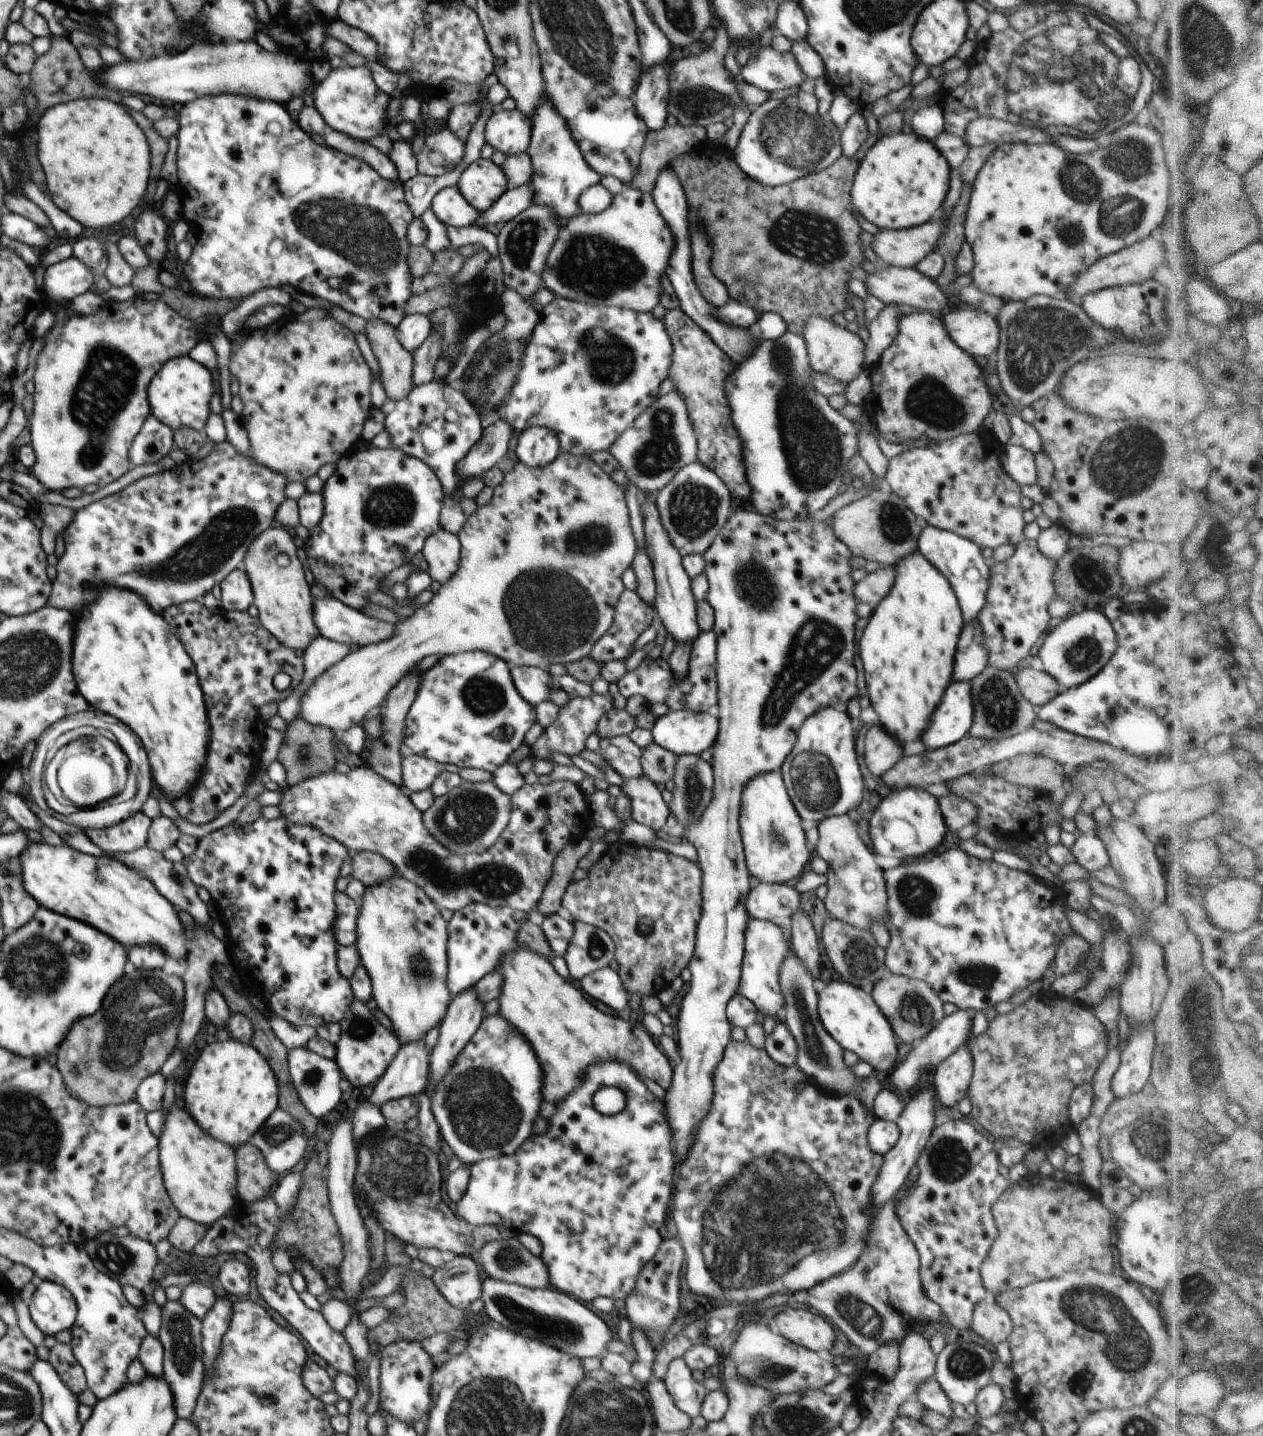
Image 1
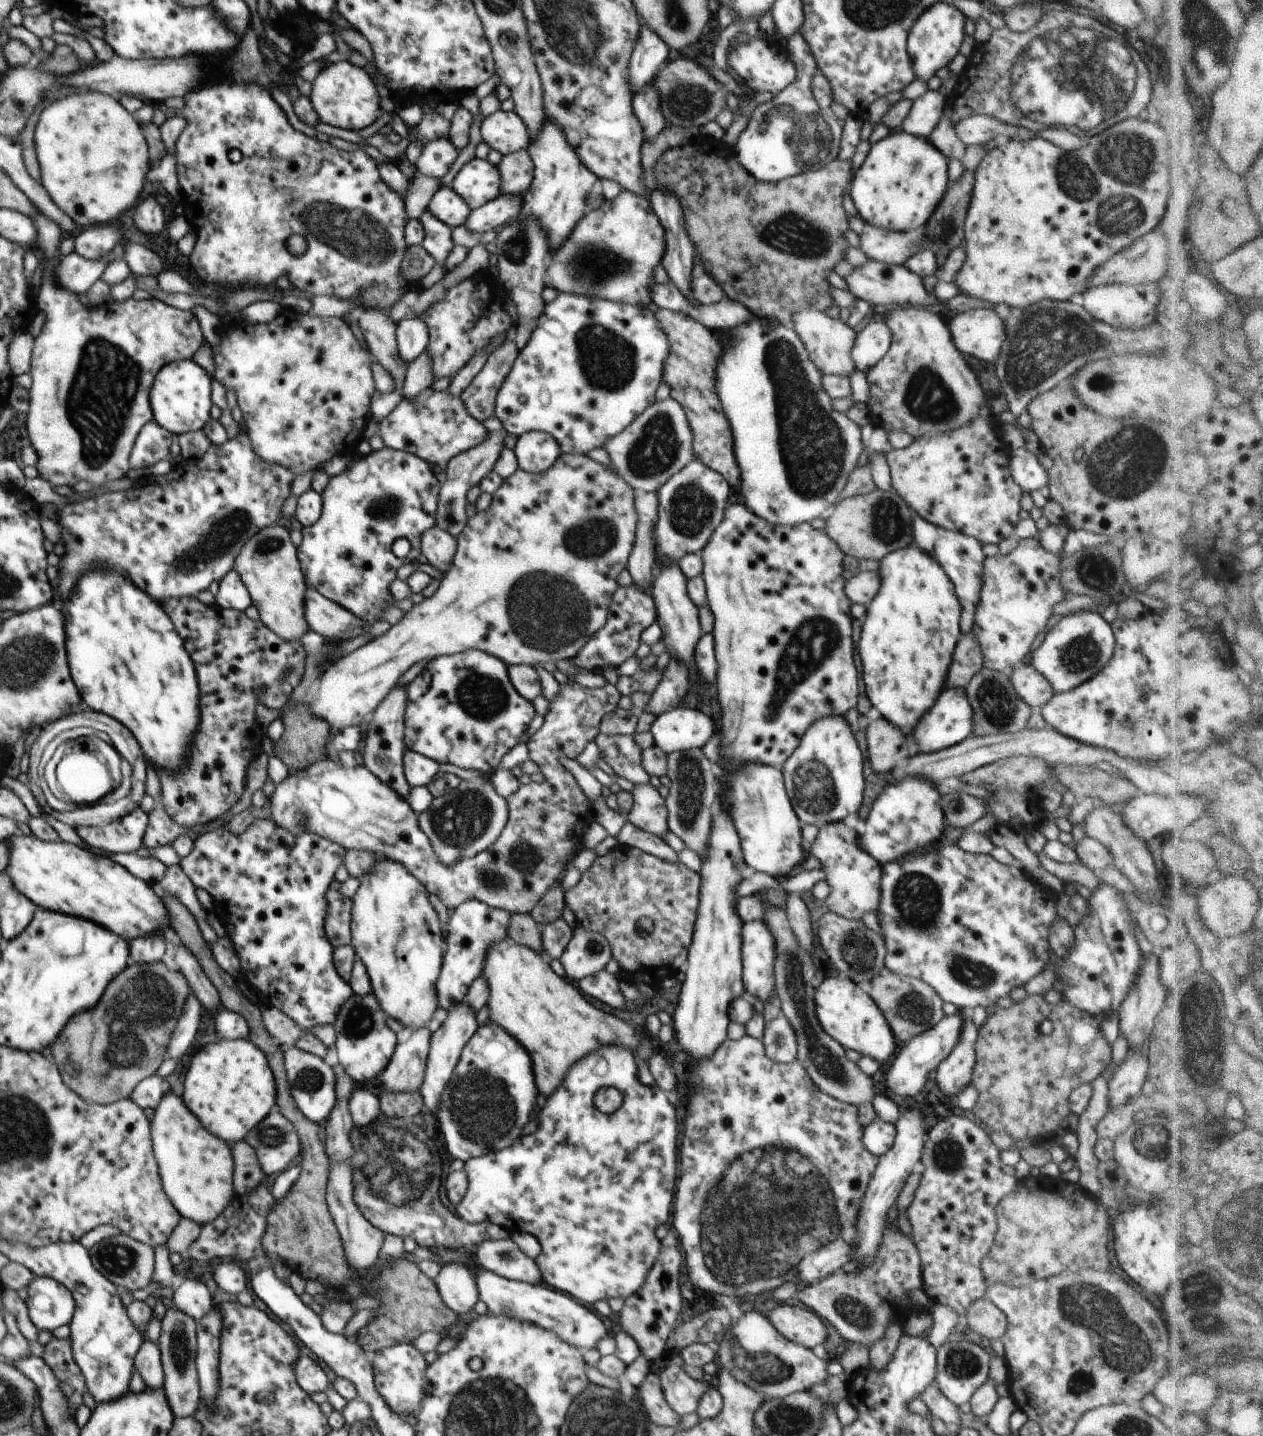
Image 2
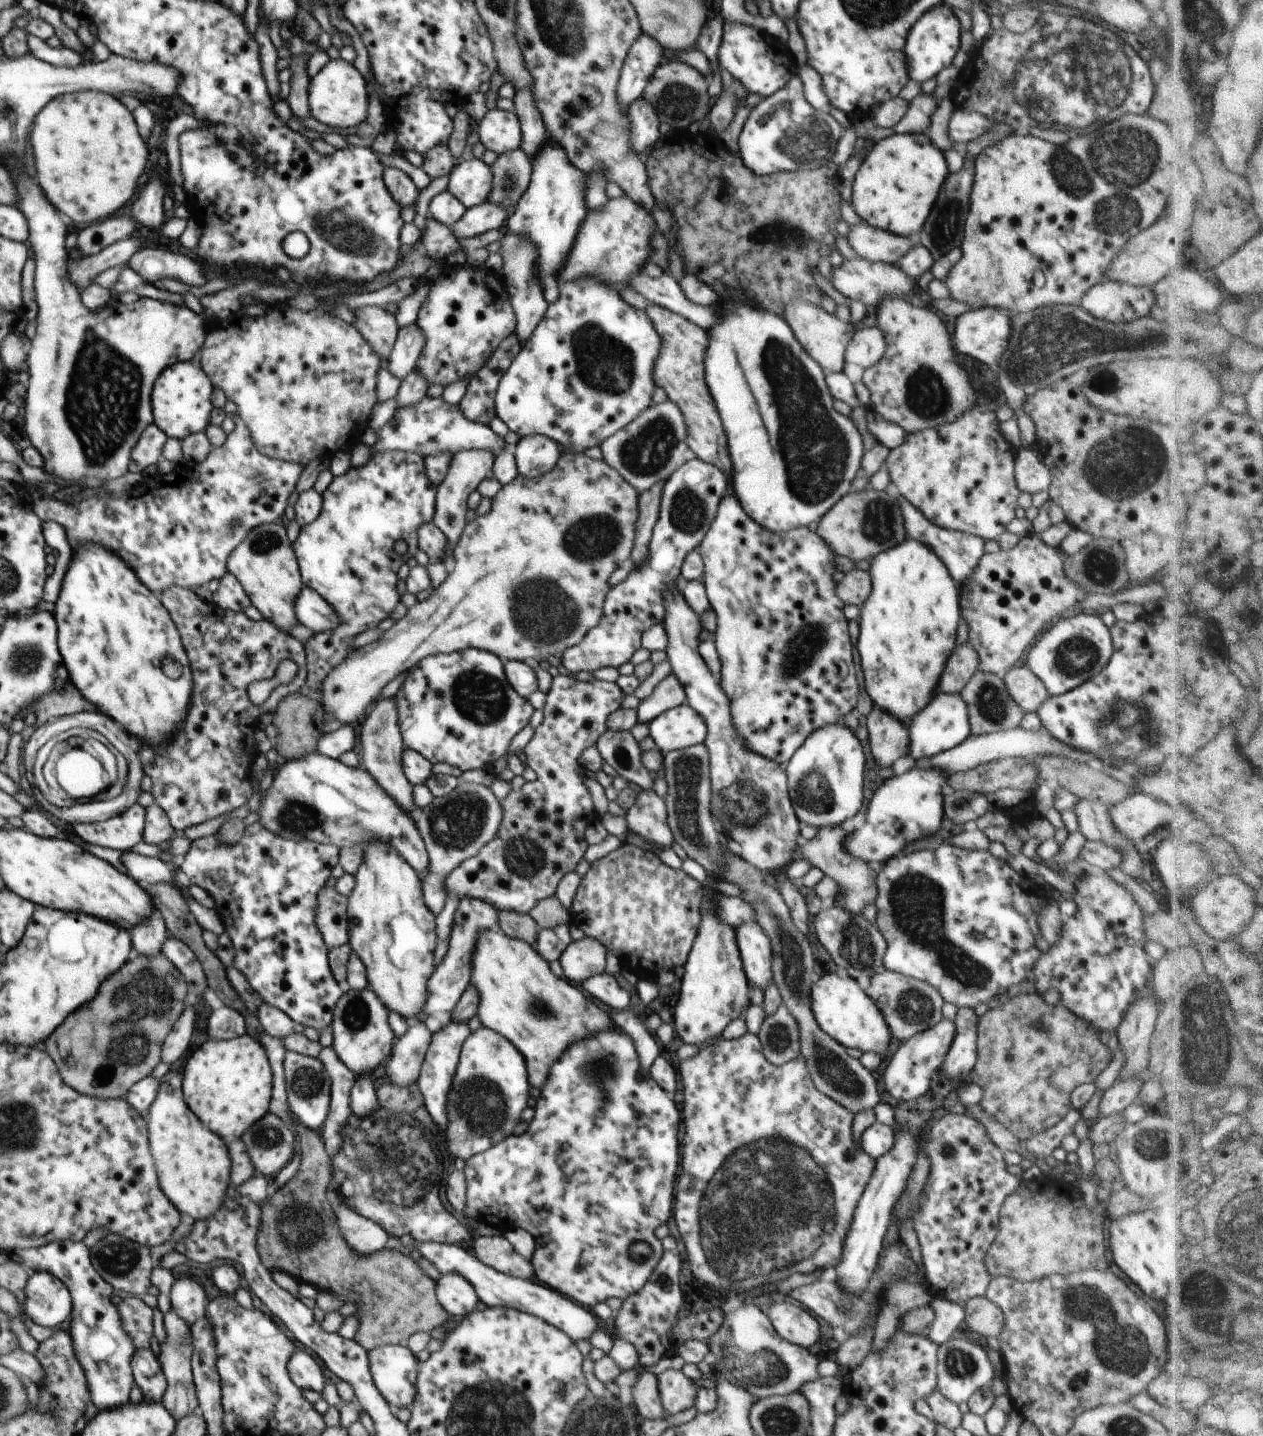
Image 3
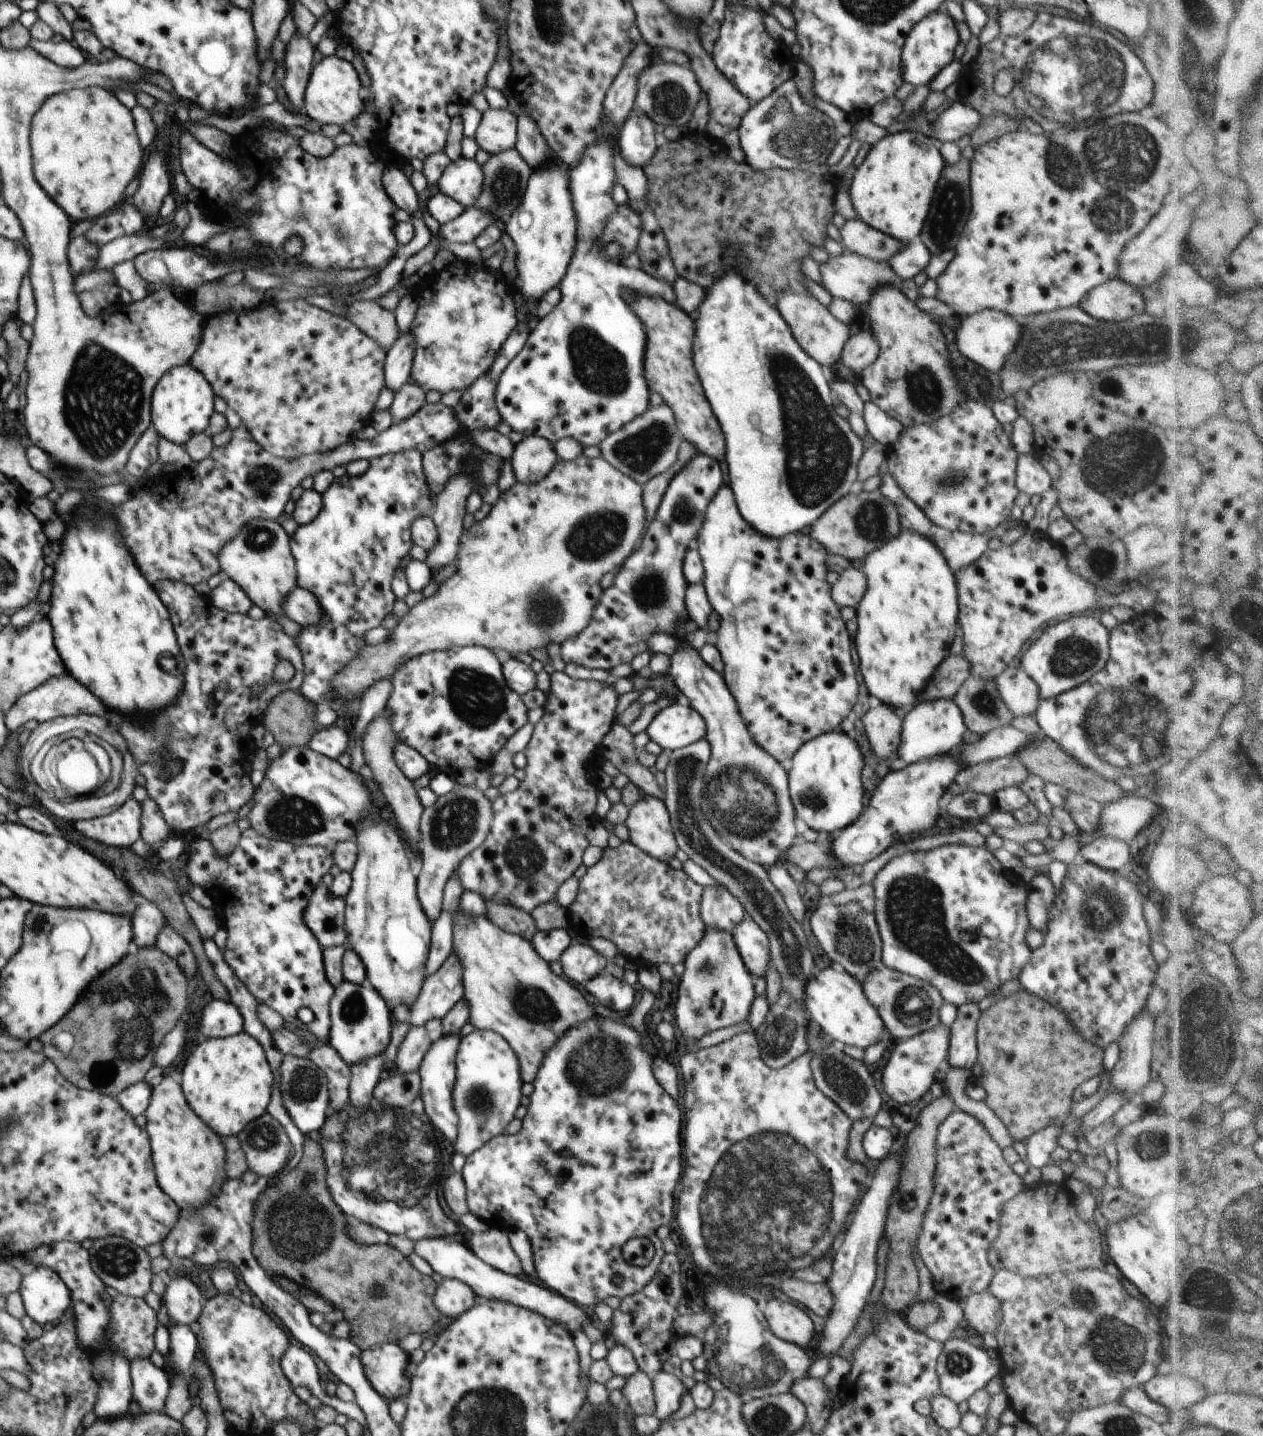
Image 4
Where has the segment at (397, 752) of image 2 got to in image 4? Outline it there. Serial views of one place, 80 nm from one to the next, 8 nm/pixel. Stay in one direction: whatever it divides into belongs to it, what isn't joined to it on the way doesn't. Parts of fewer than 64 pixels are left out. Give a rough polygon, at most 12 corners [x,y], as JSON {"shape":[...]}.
{"shape":[[383,713],[362,737],[365,768],[398,830],[418,851],[423,806],[393,755],[399,740]]}

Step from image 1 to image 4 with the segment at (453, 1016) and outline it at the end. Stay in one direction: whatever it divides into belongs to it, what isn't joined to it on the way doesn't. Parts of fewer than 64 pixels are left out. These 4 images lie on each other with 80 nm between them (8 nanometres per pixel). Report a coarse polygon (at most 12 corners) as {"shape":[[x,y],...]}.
{"shape":[[460,1033],[442,1035],[419,1066],[425,1119],[453,1144]]}

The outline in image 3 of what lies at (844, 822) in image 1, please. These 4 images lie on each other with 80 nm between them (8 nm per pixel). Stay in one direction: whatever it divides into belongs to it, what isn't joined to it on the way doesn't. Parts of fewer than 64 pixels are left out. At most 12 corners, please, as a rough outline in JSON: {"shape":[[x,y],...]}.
{"shape":[[840,826],[801,840],[806,858],[836,881],[835,906],[862,914],[878,896],[878,867],[845,849]]}

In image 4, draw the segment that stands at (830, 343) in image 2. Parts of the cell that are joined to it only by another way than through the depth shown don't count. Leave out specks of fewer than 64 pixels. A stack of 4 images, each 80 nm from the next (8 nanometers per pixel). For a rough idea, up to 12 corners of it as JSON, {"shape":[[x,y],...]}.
{"shape":[[807,292],[780,294],[777,309],[802,350],[832,368],[849,325]]}

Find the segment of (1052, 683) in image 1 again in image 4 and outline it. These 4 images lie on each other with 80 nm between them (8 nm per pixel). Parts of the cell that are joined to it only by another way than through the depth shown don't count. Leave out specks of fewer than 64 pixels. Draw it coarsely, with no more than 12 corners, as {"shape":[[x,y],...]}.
{"shape":[[1022,667],[995,677],[999,697],[1016,717],[1034,716],[1042,698]]}

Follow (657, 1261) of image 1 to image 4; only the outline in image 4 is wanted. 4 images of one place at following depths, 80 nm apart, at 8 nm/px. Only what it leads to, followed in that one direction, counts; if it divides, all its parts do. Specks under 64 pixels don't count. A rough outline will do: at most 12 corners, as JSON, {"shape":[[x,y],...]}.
{"shape":[[665,1253],[658,1272],[614,1310],[609,1336],[652,1379],[668,1344],[650,1328],[677,1315],[680,1262]]}

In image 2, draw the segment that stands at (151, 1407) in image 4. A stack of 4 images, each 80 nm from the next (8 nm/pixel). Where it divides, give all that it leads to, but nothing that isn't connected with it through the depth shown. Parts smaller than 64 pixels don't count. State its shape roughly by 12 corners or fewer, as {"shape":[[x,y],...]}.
{"shape":[[144,1339],[134,1369],[146,1387],[165,1381],[159,1345]]}

